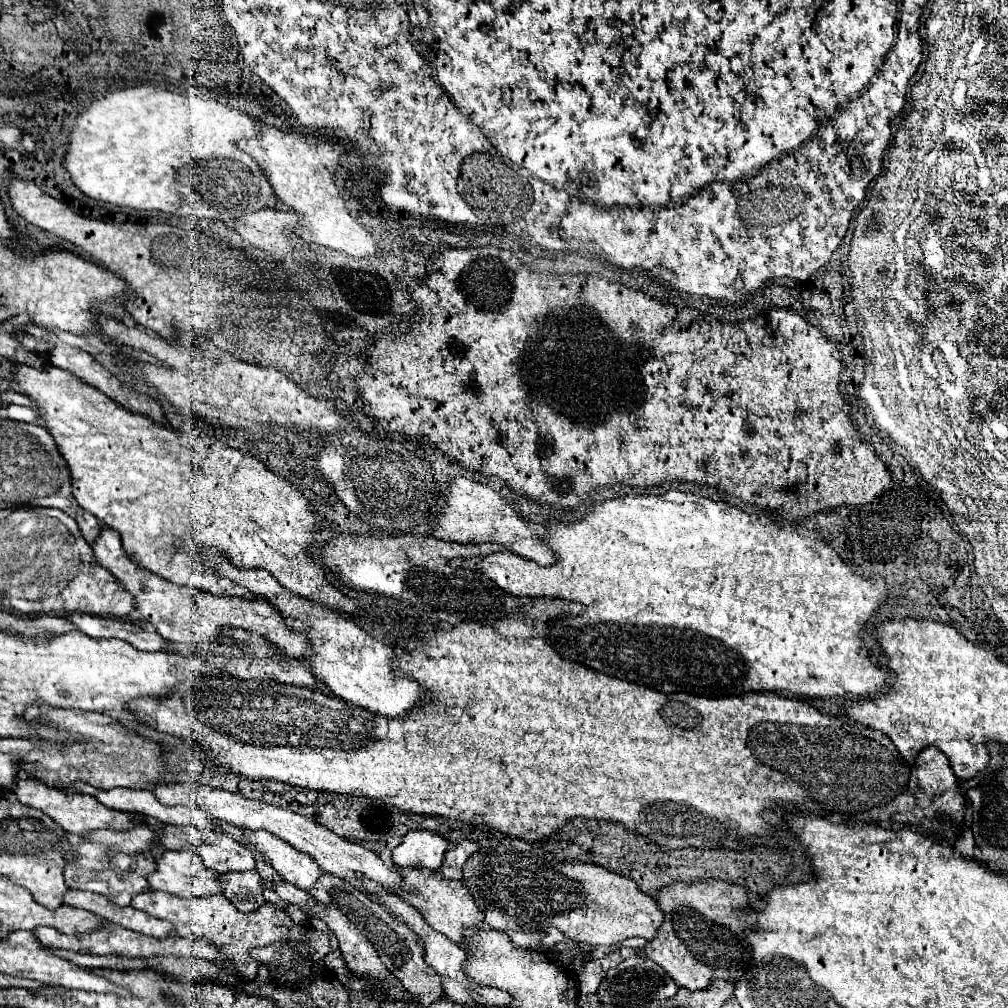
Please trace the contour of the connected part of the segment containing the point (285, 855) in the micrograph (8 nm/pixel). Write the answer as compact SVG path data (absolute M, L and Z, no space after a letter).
M242 828L242 832L246 840L244 846L256 848L262 854L264 862L272 866L282 876L282 880L294 884L296 888L308 890L314 886L314 880L322 876L322 870L320 866L314 864L314 860L294 850L290 844L286 844L278 836L264 830L254 832L248 828Z

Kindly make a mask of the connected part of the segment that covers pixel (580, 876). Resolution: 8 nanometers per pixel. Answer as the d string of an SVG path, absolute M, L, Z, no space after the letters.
M574 860L566 862L566 922L546 922L544 928L556 926L576 942L602 946L618 944L632 936L642 936L650 942L662 920L664 914L660 914L658 904L648 894L640 892L635 882L602 866Z

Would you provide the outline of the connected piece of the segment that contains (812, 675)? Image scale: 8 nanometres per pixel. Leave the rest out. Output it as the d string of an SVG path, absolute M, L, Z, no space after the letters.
M668 490L656 496L620 496L620 498L604 500L592 506L576 506L576 510L582 510L582 516L568 524L546 518L546 534L542 536L542 540L546 540L548 548L556 556L556 562L552 566L542 568L532 560L526 560L516 554L504 554L504 552L468 558L466 562L454 562L454 566L460 566L460 568L480 570L492 582L496 582L496 586L502 586L502 590L514 596L554 596L554 598L568 600L568 602L582 602L586 606L584 614L580 616L562 614L552 622L552 626L548 626L546 636L562 658L578 662L596 672L604 672L604 674L618 676L628 682L654 688L658 692L672 694L672 692L678 692L680 688L680 692L712 696L712 698L724 696L724 694L744 694L744 692L792 692L792 694L804 694L804 696L844 696L844 694L874 696L882 692L882 688L886 686L888 674L880 670L866 654L860 654L860 648L862 648L860 634L866 622L872 618L874 610L882 606L880 588L884 584L882 580L866 582L862 576L852 572L852 568L844 564L844 560L828 544L824 544L824 538L816 536L816 532L808 532L806 528L796 528L796 526L778 526L770 520L764 520L764 516L758 516L758 514L748 516L748 512L742 512L740 508L732 508L725 502L704 500L702 496L680 492L680 490Z

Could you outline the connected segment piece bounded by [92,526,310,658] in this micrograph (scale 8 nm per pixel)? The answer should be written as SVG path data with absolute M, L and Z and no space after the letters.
M104 526L100 530L100 536L92 544L96 562L106 568L118 582L124 586L126 592L130 592L136 600L136 610L140 616L150 622L160 636L172 642L186 642L186 644L198 644L198 642L220 642L224 640L220 630L224 626L230 628L242 628L250 632L258 632L266 640L270 640L274 646L280 648L284 656L294 656L302 658L304 654L310 654L308 646L308 636L302 632L292 632L286 628L282 614L274 610L268 602L264 600L246 600L240 596L216 596L202 592L198 588L188 588L180 584L172 584L140 566L136 566L124 552L120 534L116 534L112 528Z

